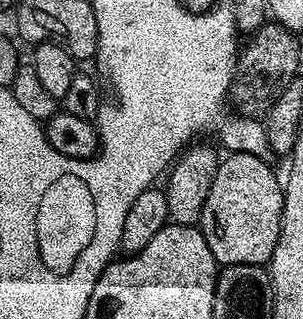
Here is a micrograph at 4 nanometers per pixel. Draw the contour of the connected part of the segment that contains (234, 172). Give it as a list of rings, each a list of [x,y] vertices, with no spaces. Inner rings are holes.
[[[233,152],[220,159],[213,186],[209,186],[209,198],[205,198],[203,216],[198,222],[216,265],[263,266],[270,261],[281,231],[284,185],[269,165],[267,160],[244,152]]]

